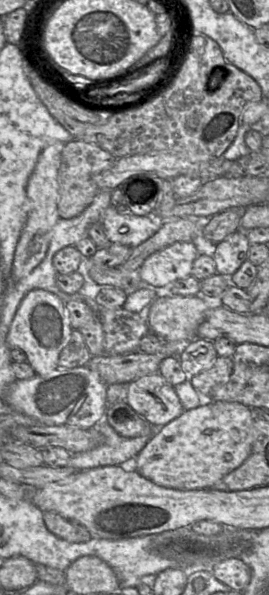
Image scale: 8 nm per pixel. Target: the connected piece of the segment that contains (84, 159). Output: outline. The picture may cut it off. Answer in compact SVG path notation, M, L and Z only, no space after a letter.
M78 139L65 143L58 173L57 209L60 218L76 217L91 204L94 197L101 191L94 182L94 176L111 167L117 159L112 153L93 143Z

